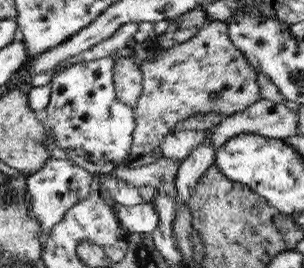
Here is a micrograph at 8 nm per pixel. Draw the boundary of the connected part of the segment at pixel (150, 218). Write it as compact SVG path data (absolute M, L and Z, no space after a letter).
M142 203L125 206L116 205L120 222L126 224L126 231L130 233L152 233L158 227L158 214L152 203Z

